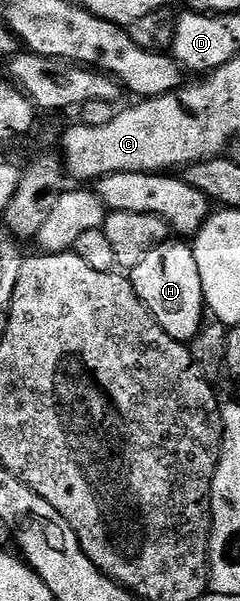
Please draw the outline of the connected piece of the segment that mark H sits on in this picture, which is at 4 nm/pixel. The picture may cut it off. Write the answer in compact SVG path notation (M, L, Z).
M180 239L164 241L130 270L130 280L166 335L185 343L191 343L198 336L206 324L206 306L202 275L198 275L198 259L194 259L191 244Z

